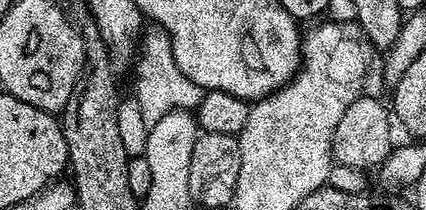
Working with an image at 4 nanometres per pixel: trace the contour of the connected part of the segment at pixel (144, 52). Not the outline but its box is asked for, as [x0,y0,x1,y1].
[135,23,205,127]

